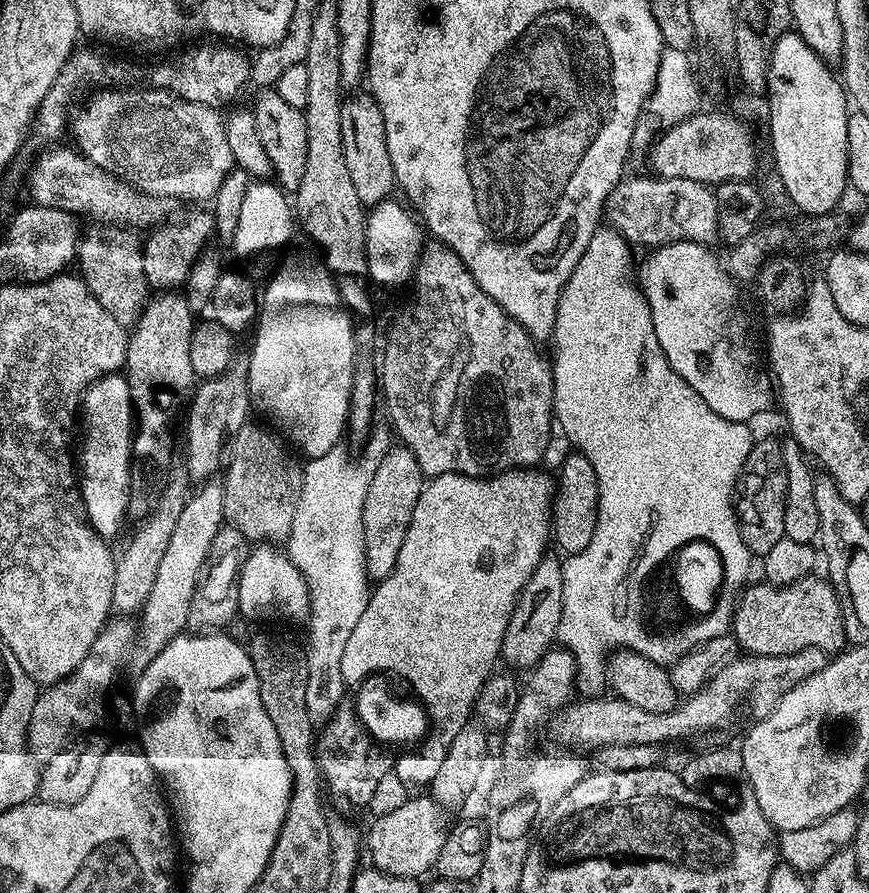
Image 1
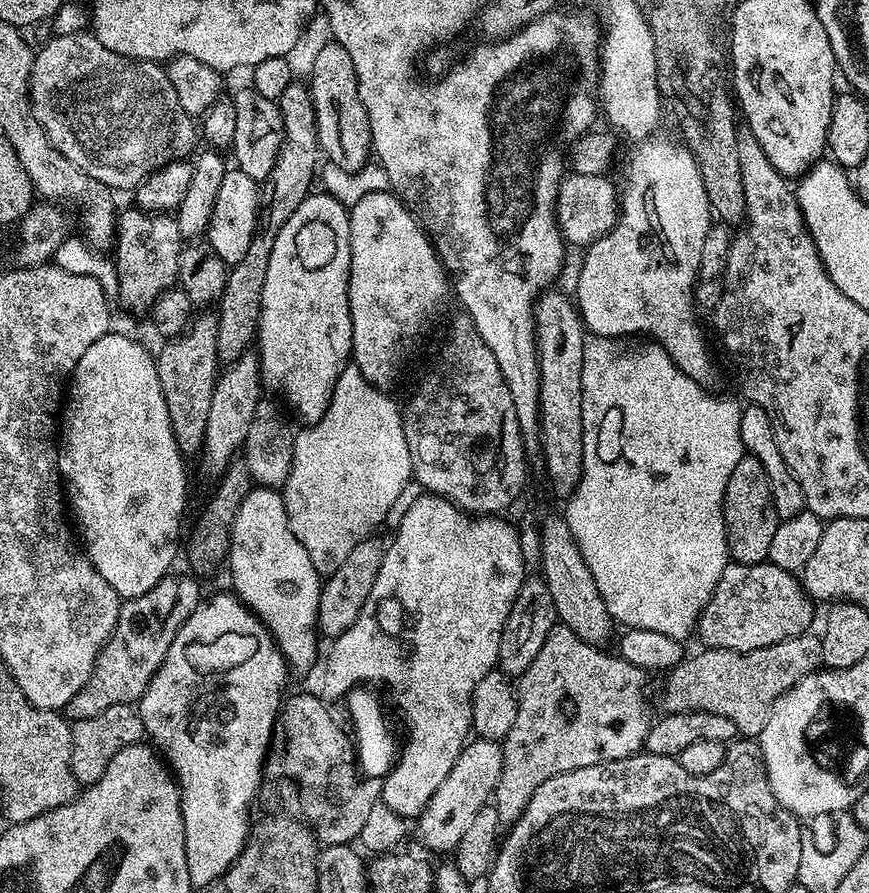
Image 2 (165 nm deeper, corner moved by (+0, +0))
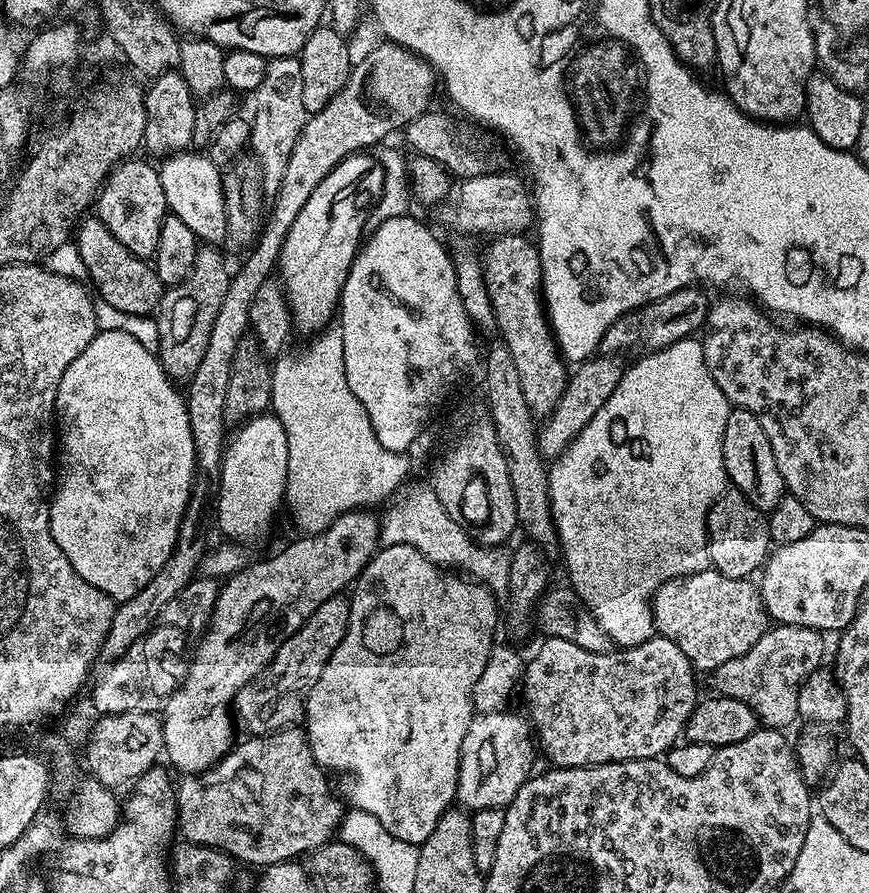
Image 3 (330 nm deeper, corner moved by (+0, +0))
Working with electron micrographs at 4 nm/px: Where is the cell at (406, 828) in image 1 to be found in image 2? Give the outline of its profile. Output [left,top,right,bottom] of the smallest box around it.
[420,739,504,853]

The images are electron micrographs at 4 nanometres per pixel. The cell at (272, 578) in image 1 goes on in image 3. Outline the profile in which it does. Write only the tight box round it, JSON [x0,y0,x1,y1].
[214,414,289,546]

